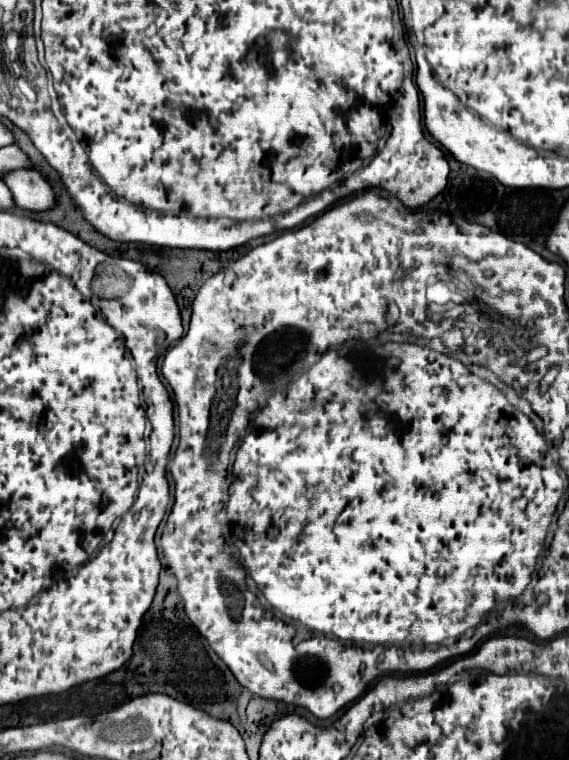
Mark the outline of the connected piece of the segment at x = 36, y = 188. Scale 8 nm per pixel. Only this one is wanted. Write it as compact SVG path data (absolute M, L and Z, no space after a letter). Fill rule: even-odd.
M33 169L9 171L1 179L9 187L19 209L45 211L55 205L55 193L51 185Z

